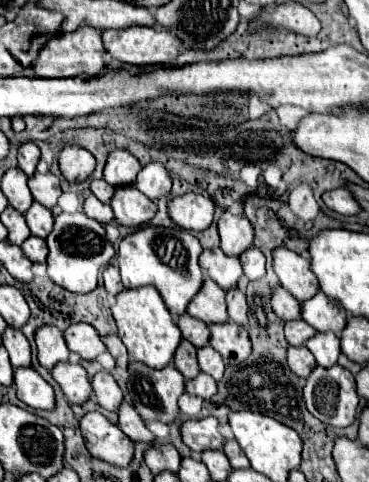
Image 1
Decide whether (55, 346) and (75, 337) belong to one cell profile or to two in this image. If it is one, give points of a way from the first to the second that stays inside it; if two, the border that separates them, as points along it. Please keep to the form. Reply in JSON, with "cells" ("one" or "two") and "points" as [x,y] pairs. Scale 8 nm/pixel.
{"cells":"two","points":[[63,333],[63,339],[66,341],[68,350],[70,350],[72,357]]}

